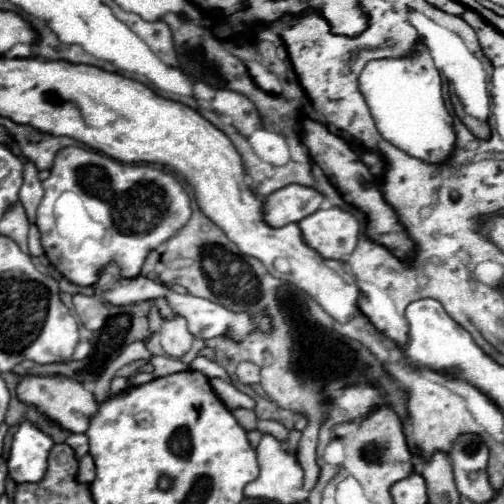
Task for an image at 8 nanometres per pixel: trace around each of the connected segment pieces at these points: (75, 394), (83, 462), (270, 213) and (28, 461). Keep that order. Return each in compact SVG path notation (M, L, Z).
M23 374L17 382L17 400L29 408L35 408L49 422L57 424L59 428L63 428L71 434L83 434L89 426L89 418L99 408L99 404L95 402L95 396L89 390L85 390L85 386L81 382L67 378L67 376Z
M85 454L81 460L79 460L79 470L77 470L77 482L83 482L83 484L91 484L95 480L95 464L93 464L93 458L89 454Z
M299 184L285 186L263 200L263 220L271 228L281 228L291 222L299 222L317 212L323 204L323 196Z
M23 422L13 436L7 468L9 476L17 482L39 482L47 470L47 456L53 448L53 440L41 430Z

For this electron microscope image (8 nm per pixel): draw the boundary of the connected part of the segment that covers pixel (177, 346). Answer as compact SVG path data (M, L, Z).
M181 316L165 320L161 326L161 346L167 356L181 358L191 350L193 334L187 330L187 322Z

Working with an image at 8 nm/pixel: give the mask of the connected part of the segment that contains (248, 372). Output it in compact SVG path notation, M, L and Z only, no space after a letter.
M241 362L237 366L237 378L241 384L245 386L251 386L251 384L257 384L259 382L259 368L251 362Z

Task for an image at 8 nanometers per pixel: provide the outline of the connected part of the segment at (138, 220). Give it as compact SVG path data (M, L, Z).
M67 146L57 152L51 176L43 182L43 188L45 196L37 208L35 222L41 232L41 246L49 262L77 286L91 286L97 280L97 270L111 260L121 266L125 276L139 276L147 254L173 238L191 218L191 200L171 174L147 164L121 164L79 146Z

